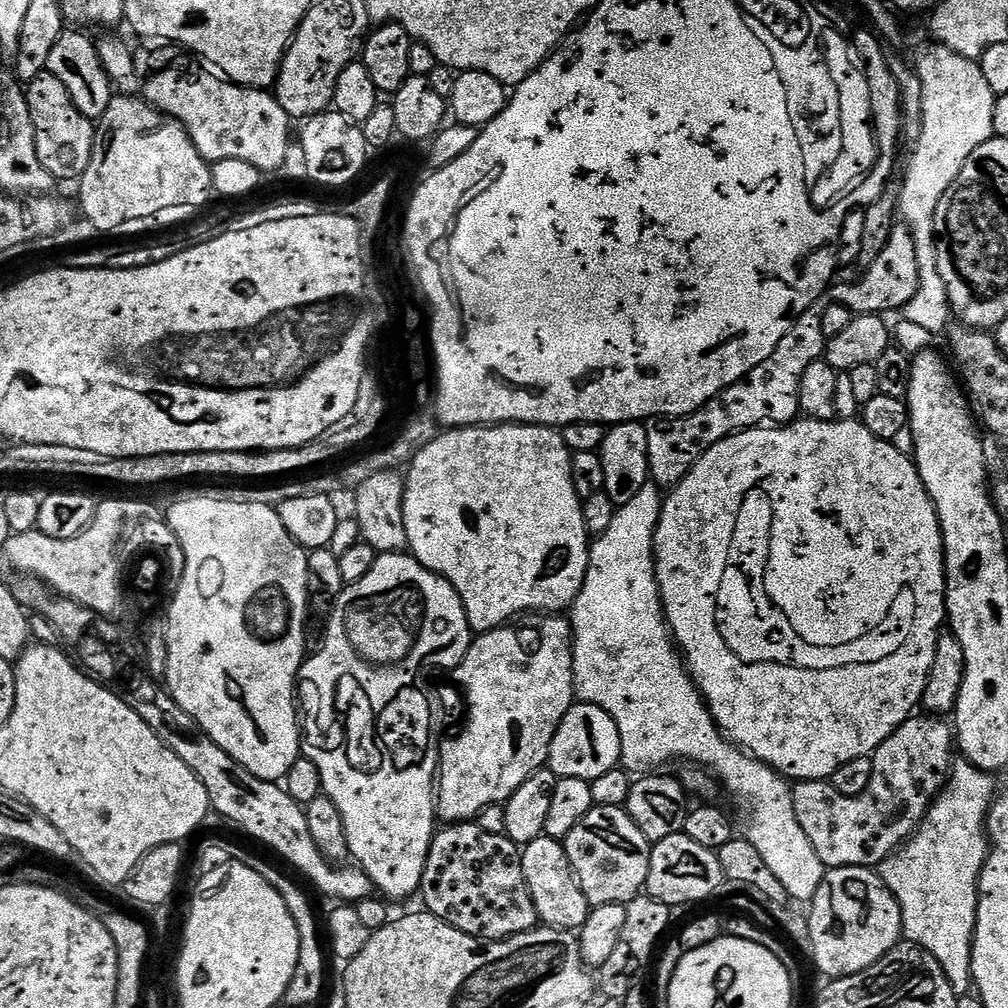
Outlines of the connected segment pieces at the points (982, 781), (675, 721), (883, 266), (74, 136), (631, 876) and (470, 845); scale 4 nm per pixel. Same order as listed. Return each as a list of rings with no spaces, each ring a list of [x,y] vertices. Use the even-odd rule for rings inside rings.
[[[960,758],[953,763],[950,779],[932,801],[920,827],[912,837],[891,856],[878,865],[884,884],[900,903],[904,936],[922,946],[940,963],[950,986],[957,997],[967,996],[973,991],[972,983],[972,939],[976,933],[976,911],[980,897],[980,875],[988,860],[988,807],[997,795],[998,787],[991,775]]]
[[[650,482],[642,486],[642,490],[638,490],[630,502],[619,505],[614,522],[610,522],[604,533],[591,541],[586,578],[570,609],[577,697],[585,704],[604,708],[614,718],[620,734],[620,759],[629,773],[660,770],[663,764],[676,759],[688,759],[684,761],[695,762],[713,773],[720,772],[725,786],[752,811],[752,825],[746,832],[746,839],[761,852],[766,866],[774,870],[778,882],[786,886],[793,901],[810,902],[826,869],[822,858],[814,854],[814,846],[810,846],[806,830],[798,826],[798,814],[794,814],[789,781],[767,764],[749,756],[721,732],[716,719],[712,717],[712,711],[704,703],[700,689],[692,681],[692,673],[688,671],[674,643],[668,621],[664,619],[664,604],[660,600],[660,587],[656,581],[655,554],[656,527],[662,509],[662,489],[659,484]]]
[[[897,226],[892,229],[890,242],[886,242],[886,250],[874,258],[872,264],[863,269],[864,277],[853,284],[835,285],[838,303],[849,308],[853,314],[889,314],[902,310],[918,294],[920,289],[920,271],[918,270],[918,250],[916,240],[912,237],[912,229]]]
[[[47,70],[36,76],[26,88],[30,118],[34,124],[34,138],[37,144],[38,161],[53,176],[56,182],[79,181],[96,145],[97,125],[81,114],[70,98],[70,90],[58,82],[58,78]]]
[[[594,806],[562,841],[568,861],[589,905],[622,904],[645,891],[652,844],[624,808]]]
[[[452,822],[447,826],[441,827],[436,835],[432,838],[432,845],[428,851],[428,861],[424,867],[424,877],[420,883],[419,895],[424,896],[423,907],[431,912],[433,916],[442,918],[450,926],[454,926],[458,930],[462,930],[466,934],[476,936],[479,940],[509,940],[511,936],[517,936],[523,932],[529,932],[531,928],[537,927],[538,917],[536,907],[534,906],[534,898],[528,889],[526,882],[526,874],[522,870],[522,858],[520,853],[521,845],[515,844],[510,837],[504,835],[503,832],[491,832],[486,830],[478,822]]]

